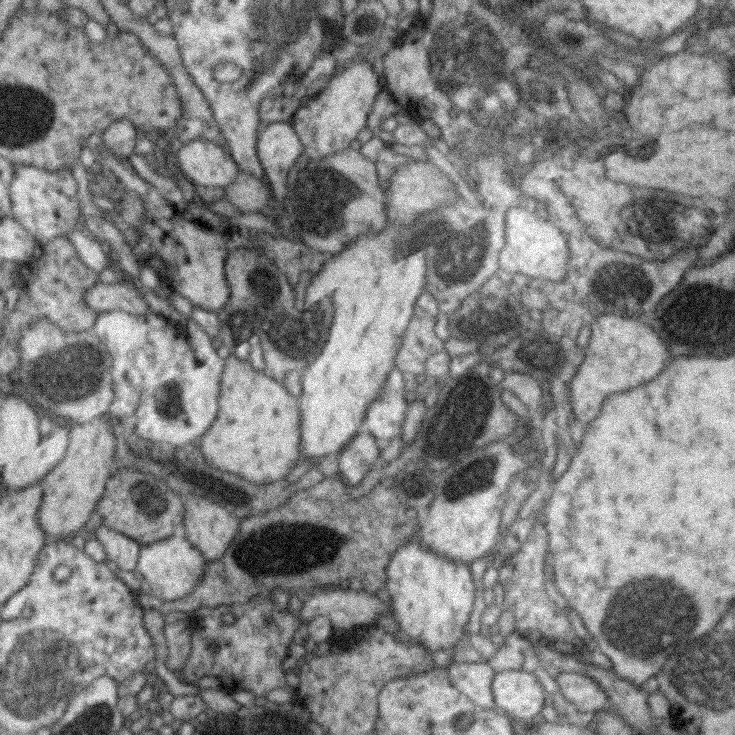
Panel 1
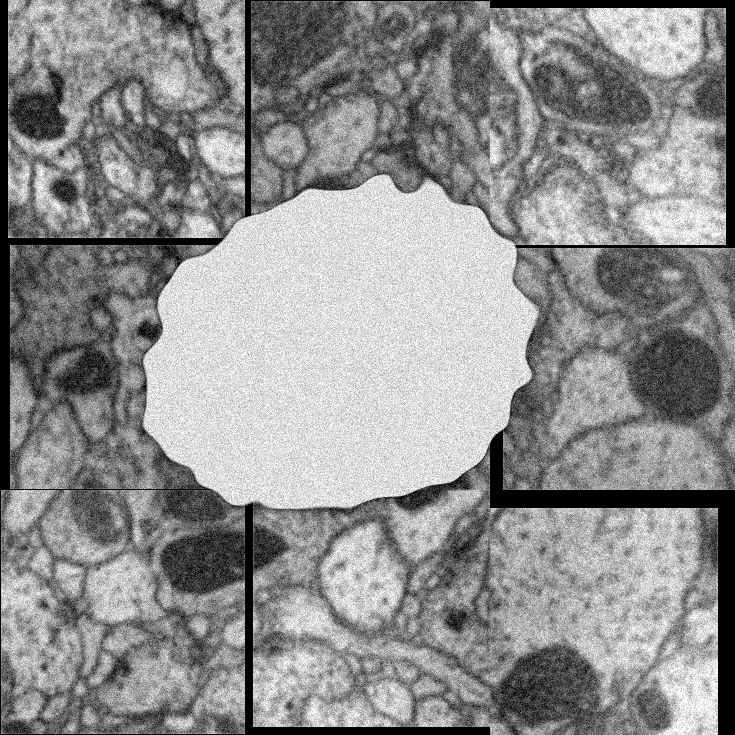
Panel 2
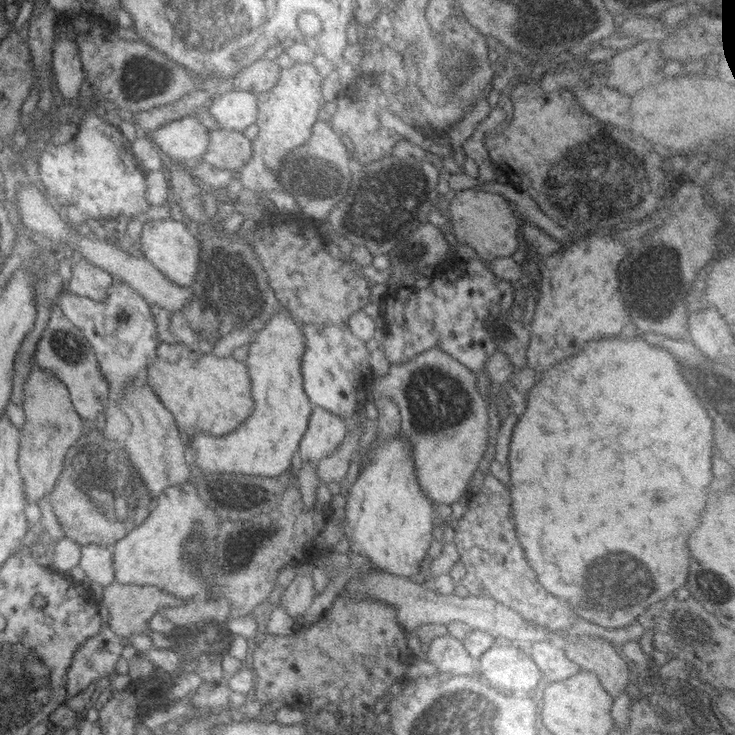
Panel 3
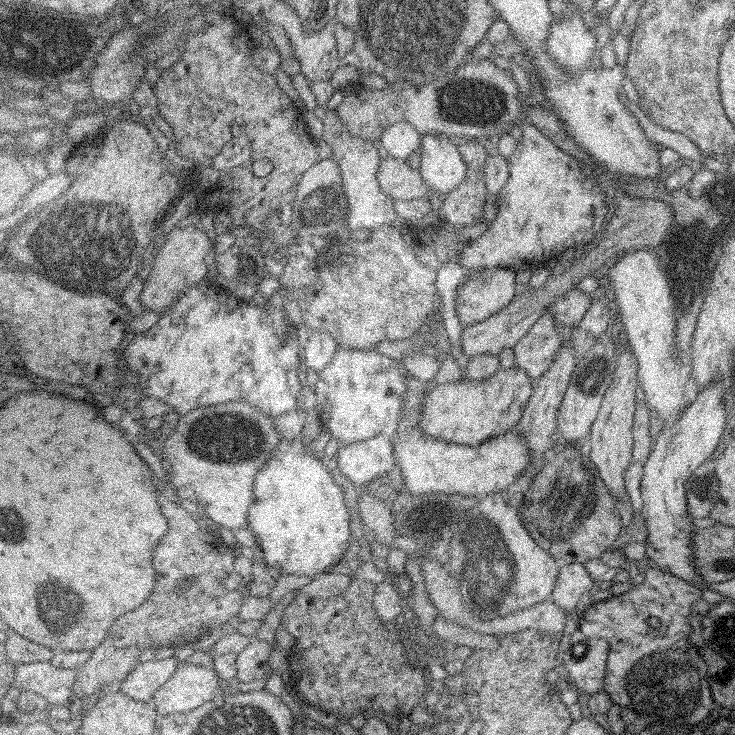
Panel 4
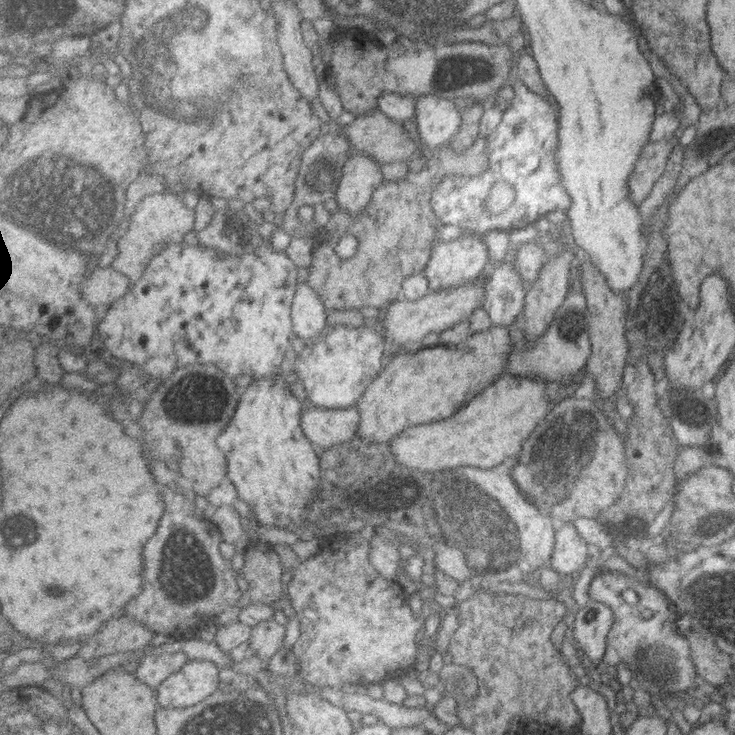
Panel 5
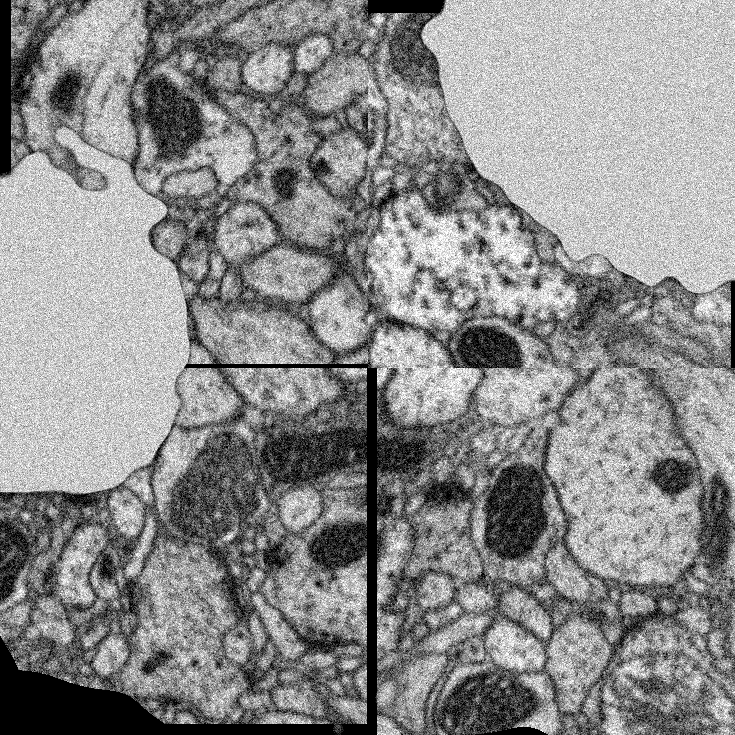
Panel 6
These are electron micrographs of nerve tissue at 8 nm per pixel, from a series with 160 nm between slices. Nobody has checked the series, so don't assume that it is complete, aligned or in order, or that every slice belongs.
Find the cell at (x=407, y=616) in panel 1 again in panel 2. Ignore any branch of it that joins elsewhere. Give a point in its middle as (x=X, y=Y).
(x=363, y=576)

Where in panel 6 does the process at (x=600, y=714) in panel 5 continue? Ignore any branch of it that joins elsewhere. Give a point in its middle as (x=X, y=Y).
(x=114, y=652)

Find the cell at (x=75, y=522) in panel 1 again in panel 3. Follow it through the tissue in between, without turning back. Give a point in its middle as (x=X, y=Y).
(x=53, y=424)

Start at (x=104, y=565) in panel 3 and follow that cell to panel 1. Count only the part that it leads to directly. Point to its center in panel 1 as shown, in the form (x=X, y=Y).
(x=123, y=551)

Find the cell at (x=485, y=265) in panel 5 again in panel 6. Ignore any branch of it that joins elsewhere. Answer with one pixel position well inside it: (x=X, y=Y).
(x=243, y=230)

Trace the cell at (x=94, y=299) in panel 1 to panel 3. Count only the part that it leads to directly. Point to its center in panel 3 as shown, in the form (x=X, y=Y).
(x=88, y=281)

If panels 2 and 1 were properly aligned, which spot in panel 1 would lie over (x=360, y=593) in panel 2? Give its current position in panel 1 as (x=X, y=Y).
(x=429, y=576)

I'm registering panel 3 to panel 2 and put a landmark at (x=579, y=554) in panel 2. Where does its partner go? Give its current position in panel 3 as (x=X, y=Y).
(x=604, y=454)

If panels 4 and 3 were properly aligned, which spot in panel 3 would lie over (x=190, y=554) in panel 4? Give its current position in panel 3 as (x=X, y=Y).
(x=491, y=526)

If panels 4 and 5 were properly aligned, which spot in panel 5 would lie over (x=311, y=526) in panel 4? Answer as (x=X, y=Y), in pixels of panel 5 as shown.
(x=291, y=496)

